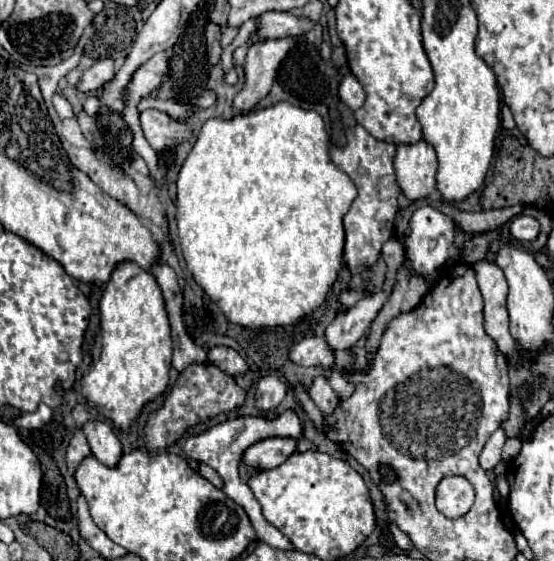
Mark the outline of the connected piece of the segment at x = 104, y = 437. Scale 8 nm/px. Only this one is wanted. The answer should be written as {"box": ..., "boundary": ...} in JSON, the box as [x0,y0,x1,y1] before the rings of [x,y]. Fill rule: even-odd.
{"box":[83,421,123,467],"boundary":[[[89,421],[83,427],[83,433],[87,435],[89,447],[93,451],[93,455],[97,457],[97,461],[101,461],[107,467],[115,467],[123,455],[123,447],[121,441],[117,437],[117,433],[113,431],[113,427],[109,427],[107,423],[101,421]]]}

